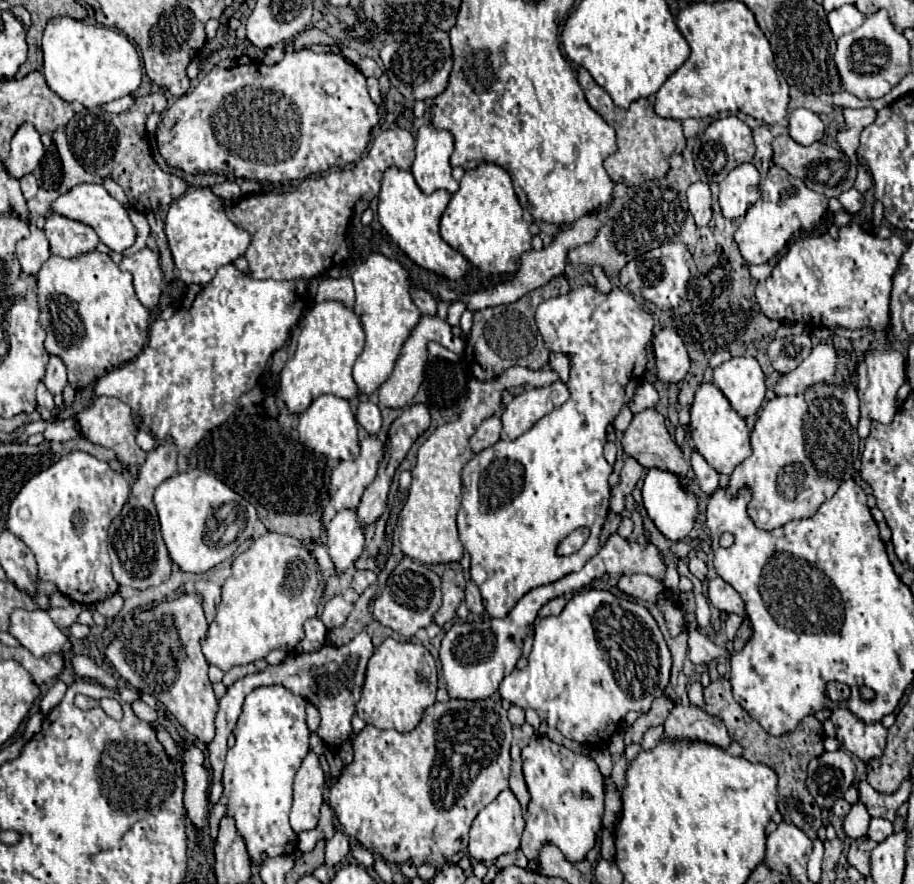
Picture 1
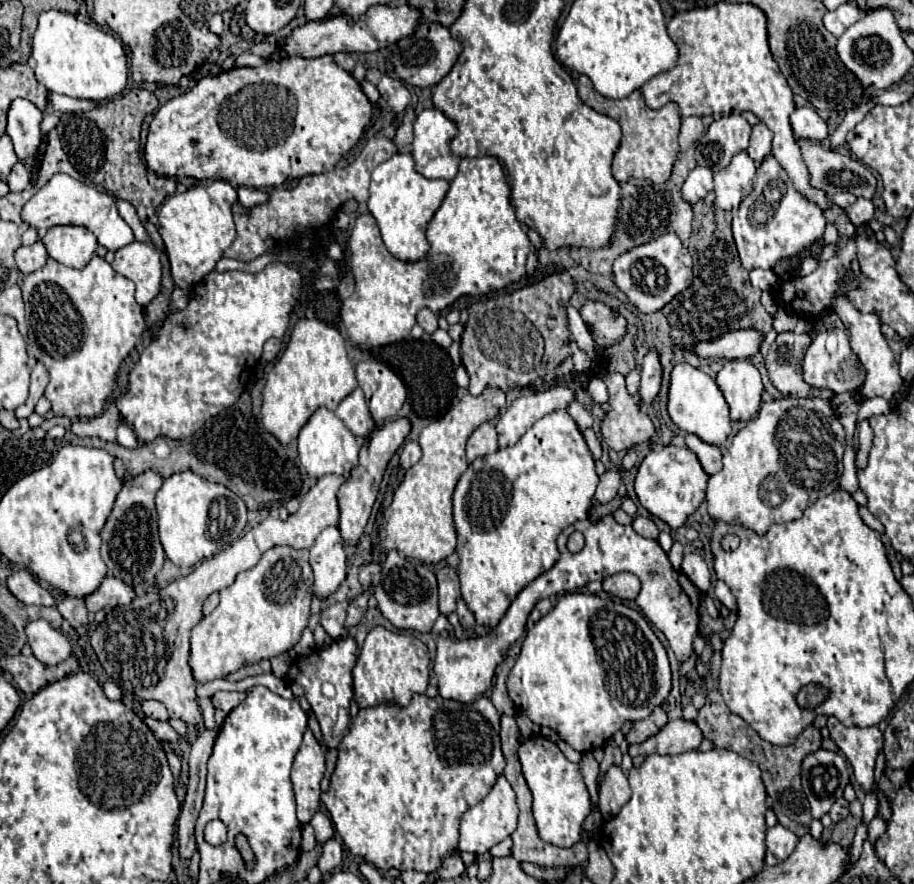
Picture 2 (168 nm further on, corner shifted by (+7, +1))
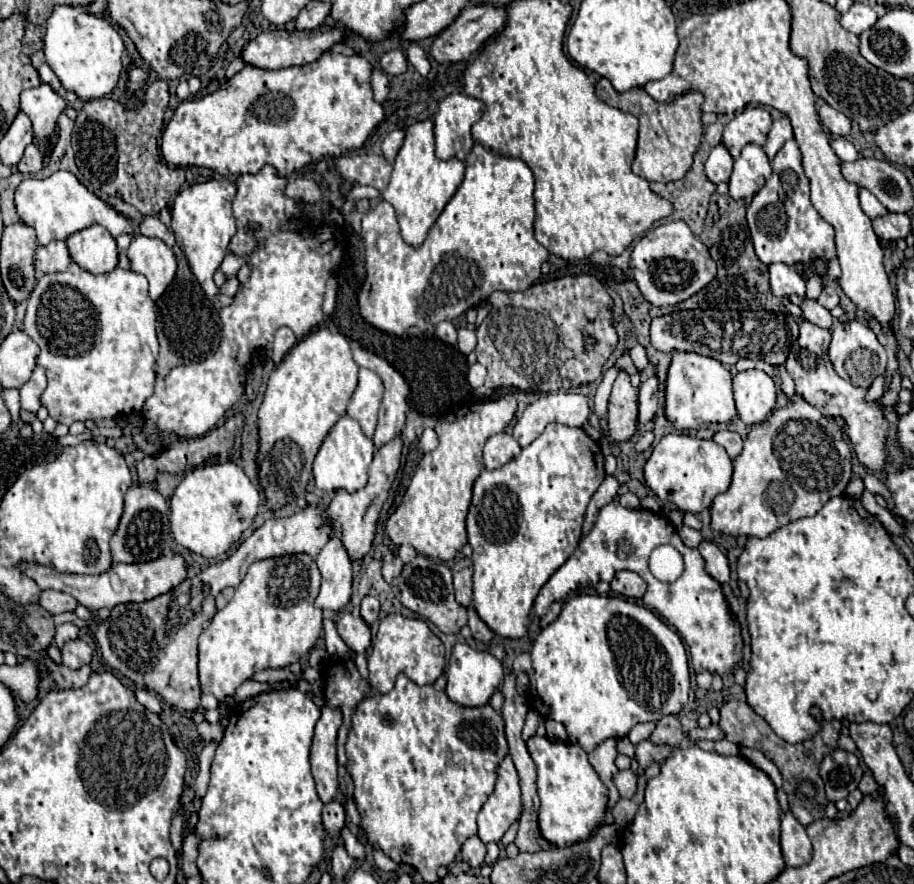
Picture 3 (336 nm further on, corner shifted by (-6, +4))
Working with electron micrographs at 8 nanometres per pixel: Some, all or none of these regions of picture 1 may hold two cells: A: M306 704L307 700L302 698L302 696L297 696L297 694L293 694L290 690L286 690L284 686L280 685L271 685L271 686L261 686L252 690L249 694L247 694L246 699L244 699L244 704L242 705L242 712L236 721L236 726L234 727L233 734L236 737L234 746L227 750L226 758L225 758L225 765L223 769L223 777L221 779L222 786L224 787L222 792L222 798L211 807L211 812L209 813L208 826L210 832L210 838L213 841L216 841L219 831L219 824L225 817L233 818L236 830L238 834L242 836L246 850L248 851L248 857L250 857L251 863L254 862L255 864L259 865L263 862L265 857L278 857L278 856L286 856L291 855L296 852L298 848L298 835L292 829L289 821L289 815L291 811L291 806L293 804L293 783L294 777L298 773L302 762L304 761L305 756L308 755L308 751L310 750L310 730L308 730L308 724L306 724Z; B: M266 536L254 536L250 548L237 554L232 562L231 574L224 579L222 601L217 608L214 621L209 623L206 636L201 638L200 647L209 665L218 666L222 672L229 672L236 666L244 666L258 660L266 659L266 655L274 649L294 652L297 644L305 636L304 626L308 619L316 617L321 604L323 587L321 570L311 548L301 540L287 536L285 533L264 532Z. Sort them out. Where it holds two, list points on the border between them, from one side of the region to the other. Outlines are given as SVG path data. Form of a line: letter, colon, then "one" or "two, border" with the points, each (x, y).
A: one
B: one

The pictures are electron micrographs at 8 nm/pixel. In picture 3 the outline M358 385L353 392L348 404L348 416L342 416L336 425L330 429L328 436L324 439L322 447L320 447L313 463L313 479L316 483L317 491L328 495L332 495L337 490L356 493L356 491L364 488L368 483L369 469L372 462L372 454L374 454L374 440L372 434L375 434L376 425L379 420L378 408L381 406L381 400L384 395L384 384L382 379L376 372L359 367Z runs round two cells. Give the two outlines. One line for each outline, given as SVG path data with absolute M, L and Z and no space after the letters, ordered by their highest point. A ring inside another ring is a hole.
M359 367L358 385L348 404L348 416L360 423L366 437L372 438L379 420L378 408L384 395L384 384L376 372Z
M342 416L330 429L313 463L313 479L317 491L332 495L337 490L356 493L368 483L369 469L374 454L374 440L365 436L360 423Z

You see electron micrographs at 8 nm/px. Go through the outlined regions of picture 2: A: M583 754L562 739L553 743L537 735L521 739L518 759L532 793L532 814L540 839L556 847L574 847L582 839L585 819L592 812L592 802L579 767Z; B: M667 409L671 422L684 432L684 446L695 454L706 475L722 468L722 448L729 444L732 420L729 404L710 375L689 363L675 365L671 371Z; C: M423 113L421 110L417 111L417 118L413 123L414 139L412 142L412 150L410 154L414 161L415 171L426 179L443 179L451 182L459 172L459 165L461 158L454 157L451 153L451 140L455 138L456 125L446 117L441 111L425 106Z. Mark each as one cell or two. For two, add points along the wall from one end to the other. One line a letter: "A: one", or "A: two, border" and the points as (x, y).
A: two, border (556, 743), (556, 746), (572, 762), (577, 764)
B: two, border (684, 434), (696, 434), (704, 442), (717, 446), (720, 449)
C: one

